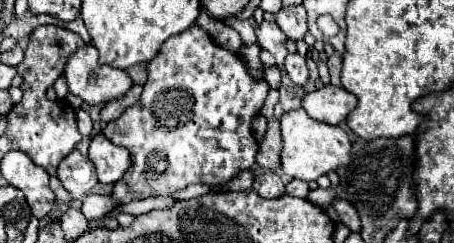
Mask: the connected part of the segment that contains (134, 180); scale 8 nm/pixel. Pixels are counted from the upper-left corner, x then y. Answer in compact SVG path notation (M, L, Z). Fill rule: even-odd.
M193 25L191 29L167 39L161 51L149 63L147 71L149 77L141 99L127 107L117 121L107 123L103 129L107 139L125 147L131 155L127 173L113 185L109 195L113 201L129 203L155 195L171 195L195 183L211 187L223 185L255 163L259 143L253 137L253 119L263 107L269 85L265 79L253 79L249 67L237 53L219 47L203 27Z

